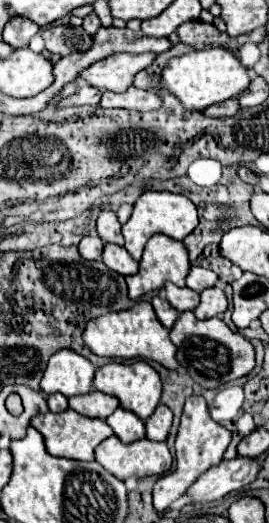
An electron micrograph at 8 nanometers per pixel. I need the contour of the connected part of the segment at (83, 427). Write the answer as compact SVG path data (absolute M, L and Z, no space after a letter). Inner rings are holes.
M66 409L62 413L44 413L32 417L30 425L38 429L44 435L46 449L54 457L66 457L66 459L76 459L76 461L92 461L94 459L94 449L112 435L112 429L108 427L106 421L102 419L86 419L78 415L72 409Z

